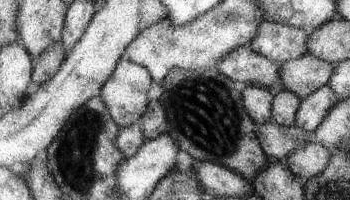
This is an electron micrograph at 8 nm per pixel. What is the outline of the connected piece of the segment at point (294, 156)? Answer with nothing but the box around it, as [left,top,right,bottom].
[285,139,332,184]

